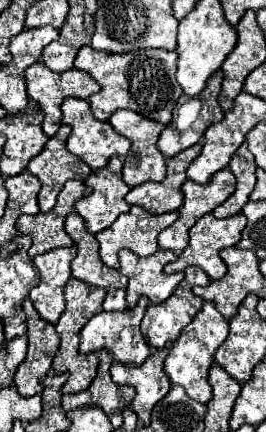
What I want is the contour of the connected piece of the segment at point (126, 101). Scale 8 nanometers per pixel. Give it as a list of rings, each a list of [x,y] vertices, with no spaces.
[[[82,46],[78,50],[74,68],[88,72],[102,86],[98,94],[92,94],[88,98],[96,120],[108,120],[112,112],[120,108],[132,108],[150,120],[168,124],[172,120],[172,110],[178,104],[178,98],[182,96],[182,88],[174,78],[176,60],[178,54],[168,50],[148,48],[148,50],[132,50],[126,54],[110,54],[94,50],[92,46]]]

